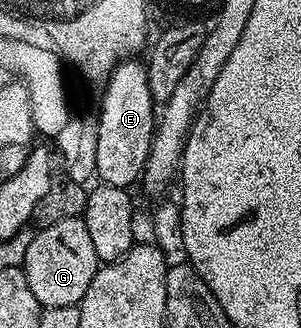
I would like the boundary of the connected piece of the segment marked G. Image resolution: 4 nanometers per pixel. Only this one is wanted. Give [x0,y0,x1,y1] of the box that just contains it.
[21,216,101,308]

